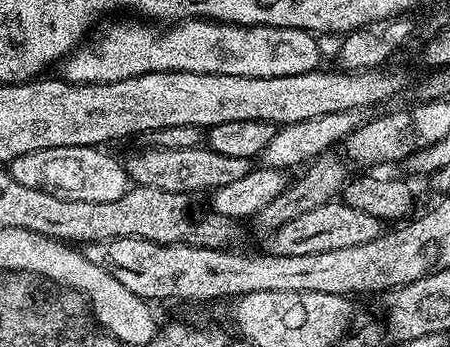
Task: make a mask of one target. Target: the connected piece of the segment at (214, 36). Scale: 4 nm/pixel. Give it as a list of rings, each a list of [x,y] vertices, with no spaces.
[[[143,19],[119,21],[111,25],[92,45],[80,44],[79,48],[64,57],[61,62],[62,80],[72,85],[100,85],[129,79],[137,75],[150,73],[172,73],[189,71],[190,73],[208,73],[209,75],[249,75],[261,79],[273,79],[281,75],[305,75],[320,68],[319,37],[308,29],[293,27],[269,27],[268,25],[228,25],[226,21],[192,19],[172,24],[164,33],[155,33],[156,26]]]

